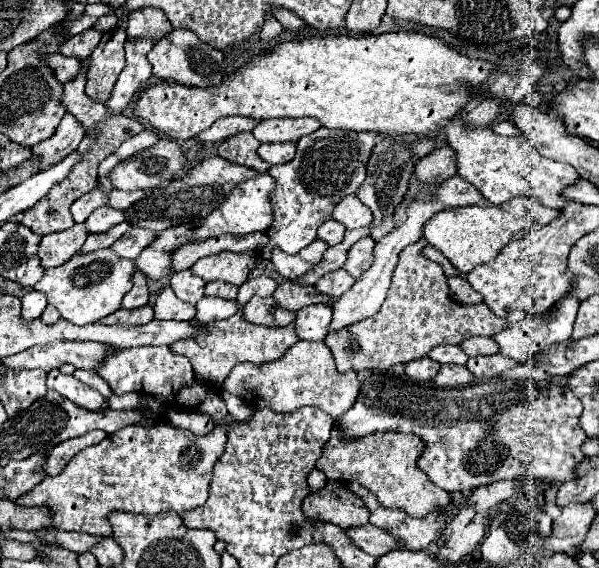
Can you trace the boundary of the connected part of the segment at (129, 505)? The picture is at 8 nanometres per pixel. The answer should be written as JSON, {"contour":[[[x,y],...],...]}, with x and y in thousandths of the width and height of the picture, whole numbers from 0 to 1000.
{"contour":[[[267,738],[257,752],[214,748],[214,752],[204,752],[204,759],[190,759],[190,773],[177,769],[164,783],[154,783],[154,787],[144,787],[140,794],[134,794],[110,819],[110,829],[104,829],[93,840],[77,840],[53,864],[30,875],[27,886],[37,893],[83,896],[90,931],[184,945],[187,942],[187,928],[180,921],[184,900],[260,907],[260,903],[270,903],[280,896],[304,903],[304,900],[317,900],[324,893],[341,889],[347,879],[354,822],[367,808],[374,783],[377,783],[377,755],[364,745],[341,769],[331,769],[311,755],[294,755],[277,738]]]}

